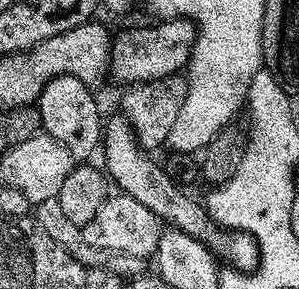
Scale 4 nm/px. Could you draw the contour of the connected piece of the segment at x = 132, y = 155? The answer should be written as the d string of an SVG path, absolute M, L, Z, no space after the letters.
M115 113L105 120L103 124L102 154L104 153L105 172L109 180L119 186L123 194L132 197L140 205L152 211L161 222L167 226L176 228L178 231L188 233L189 236L205 238L210 226L205 206L198 204L184 193L176 183L168 177L165 168L158 162L152 161L149 155L138 142L133 127L125 116Z

